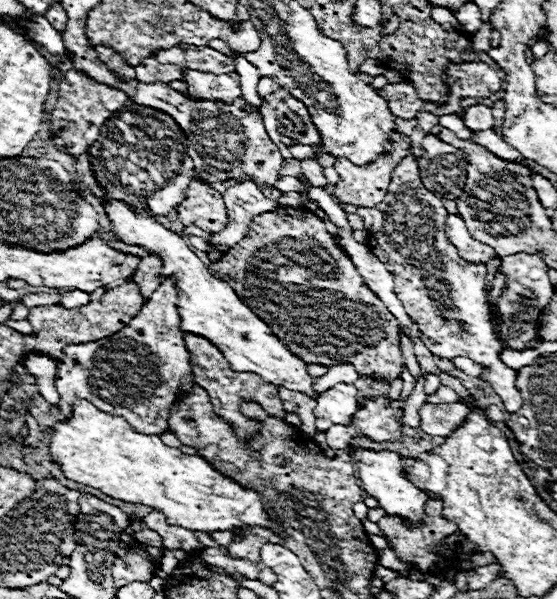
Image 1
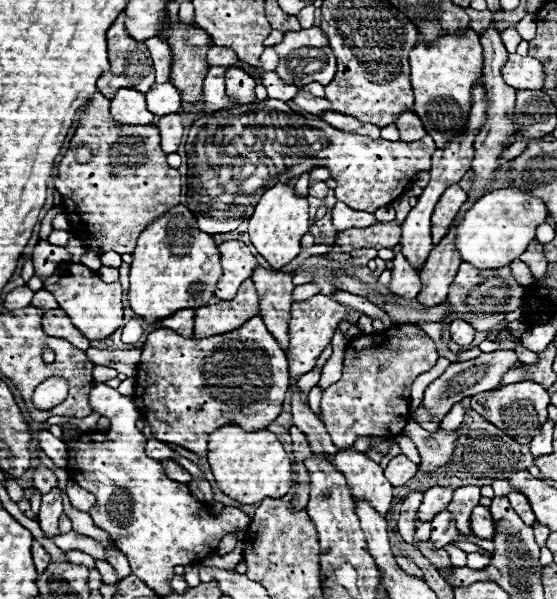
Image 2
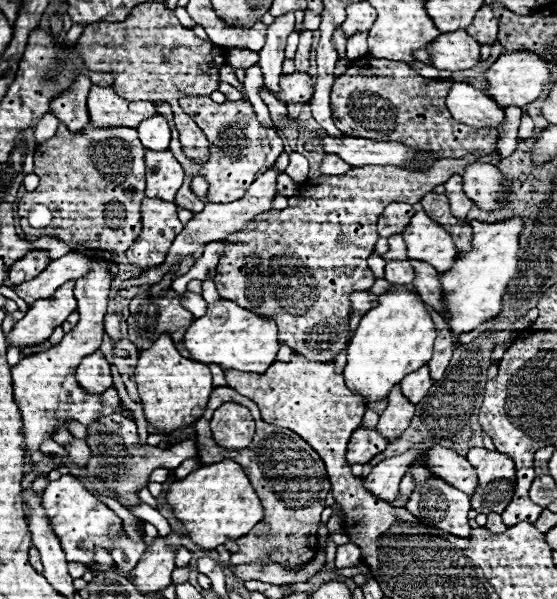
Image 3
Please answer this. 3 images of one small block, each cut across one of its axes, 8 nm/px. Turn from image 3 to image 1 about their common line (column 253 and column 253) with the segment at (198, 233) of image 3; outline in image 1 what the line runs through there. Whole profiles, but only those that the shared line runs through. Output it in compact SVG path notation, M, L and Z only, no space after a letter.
M250 180L240 182L226 190L224 202L228 208L230 224L226 224L222 232L214 234L210 242L210 246L220 252L226 252L234 244L238 244L242 236L246 236L246 232L250 230L250 220L258 216L258 212L274 212L274 208L280 208L276 200L266 198L260 192L260 188Z

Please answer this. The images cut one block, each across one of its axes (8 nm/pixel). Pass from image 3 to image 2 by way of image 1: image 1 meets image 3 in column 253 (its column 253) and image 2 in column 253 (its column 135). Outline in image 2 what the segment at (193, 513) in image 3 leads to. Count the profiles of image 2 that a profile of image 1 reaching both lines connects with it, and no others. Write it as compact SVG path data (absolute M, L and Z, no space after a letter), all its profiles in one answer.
M228 424L212 432L208 442L208 462L218 488L242 504L254 504L264 498L282 498L292 486L288 452L268 428L246 432L238 424Z

